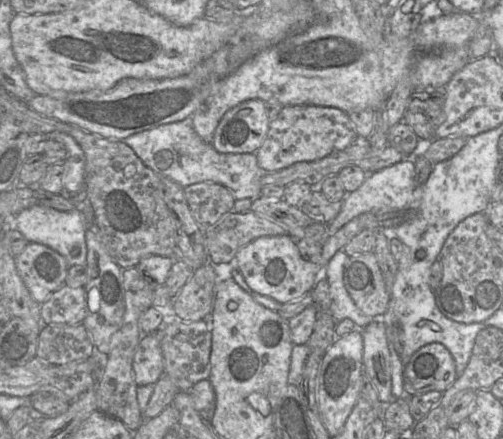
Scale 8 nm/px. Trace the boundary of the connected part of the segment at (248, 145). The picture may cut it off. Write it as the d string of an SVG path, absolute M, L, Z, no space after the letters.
M246 100L225 112L214 131L211 144L220 153L256 153L269 125L264 101Z

